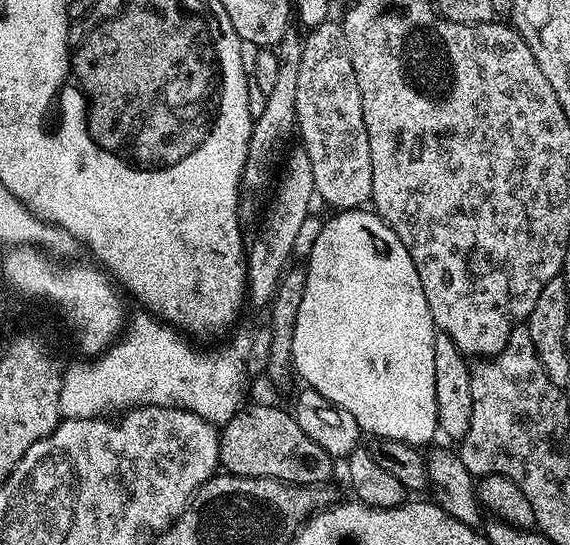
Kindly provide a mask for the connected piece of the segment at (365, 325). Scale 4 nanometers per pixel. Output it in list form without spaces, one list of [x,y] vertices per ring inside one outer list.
[[[367,208],[357,210],[340,210],[332,213],[332,218],[324,224],[319,230],[319,235],[315,238],[315,243],[311,246],[311,255],[305,261],[305,269],[307,271],[307,279],[305,280],[305,292],[301,299],[301,306],[297,311],[296,327],[293,328],[293,344],[292,344],[292,360],[294,362],[293,370],[296,375],[303,377],[308,387],[317,392],[321,392],[321,396],[325,396],[325,400],[333,400],[333,404],[337,404],[341,408],[345,408],[345,412],[353,415],[353,420],[357,420],[360,431],[364,435],[371,434],[372,439],[388,438],[389,440],[401,440],[410,446],[422,447],[423,442],[430,440],[439,430],[439,421],[437,420],[437,392],[435,391],[435,381],[433,380],[433,344],[435,343],[435,321],[431,319],[429,312],[429,304],[425,304],[425,288],[421,288],[421,276],[417,276],[417,268],[413,268],[413,260],[409,256],[409,252],[405,252],[405,244],[401,244],[401,240],[397,240],[397,232],[393,232],[393,228],[389,228],[389,224],[385,224],[378,214]]]

